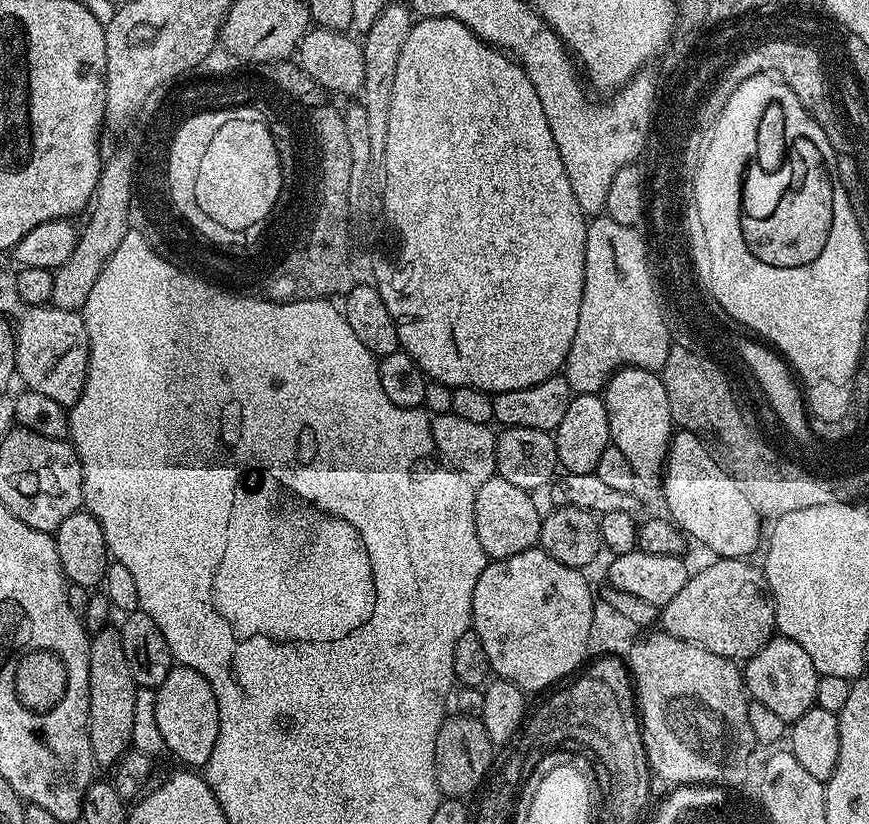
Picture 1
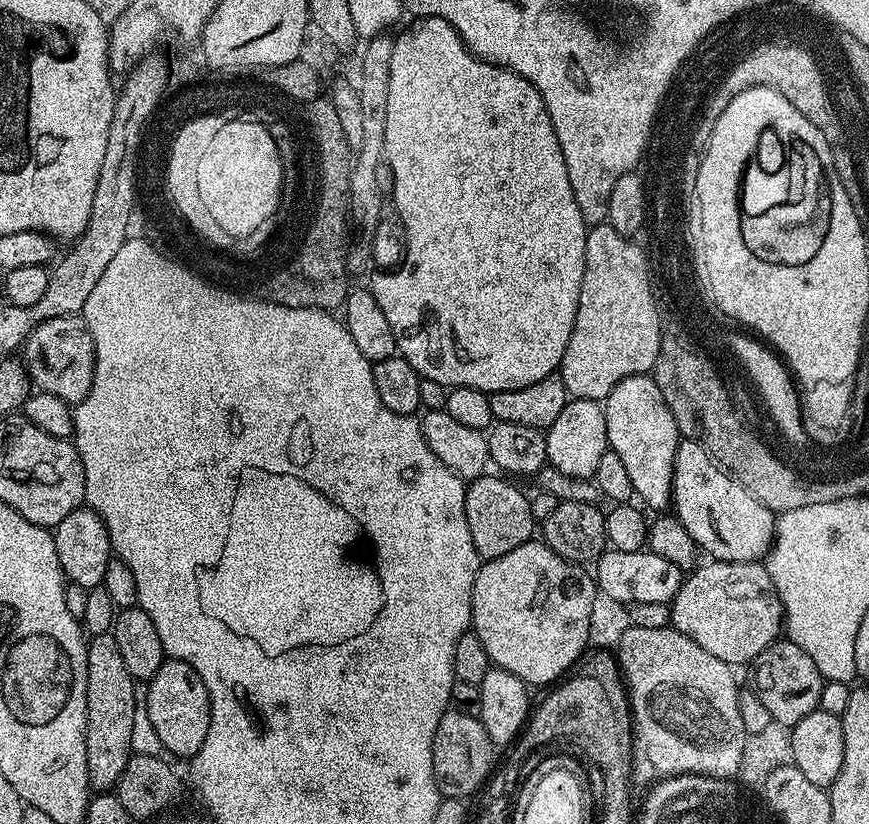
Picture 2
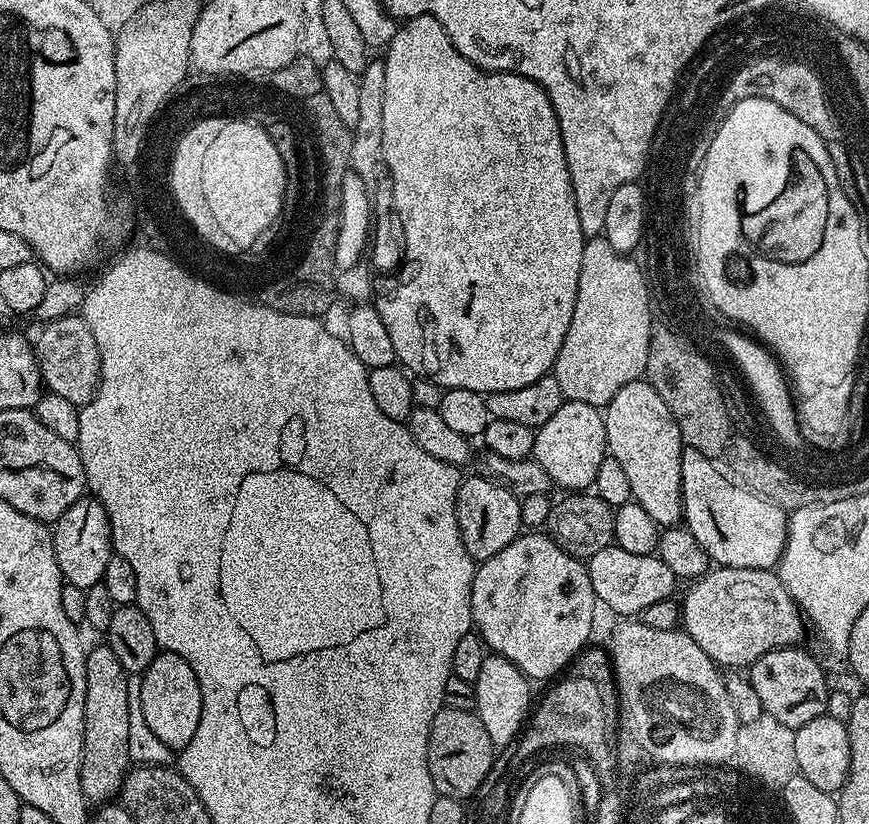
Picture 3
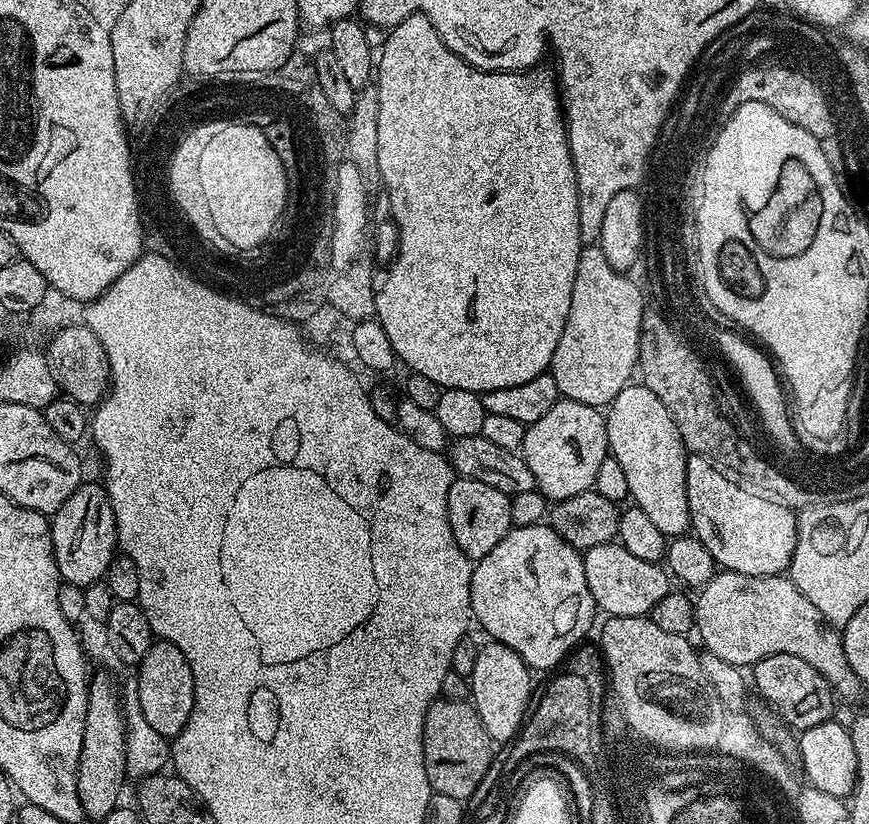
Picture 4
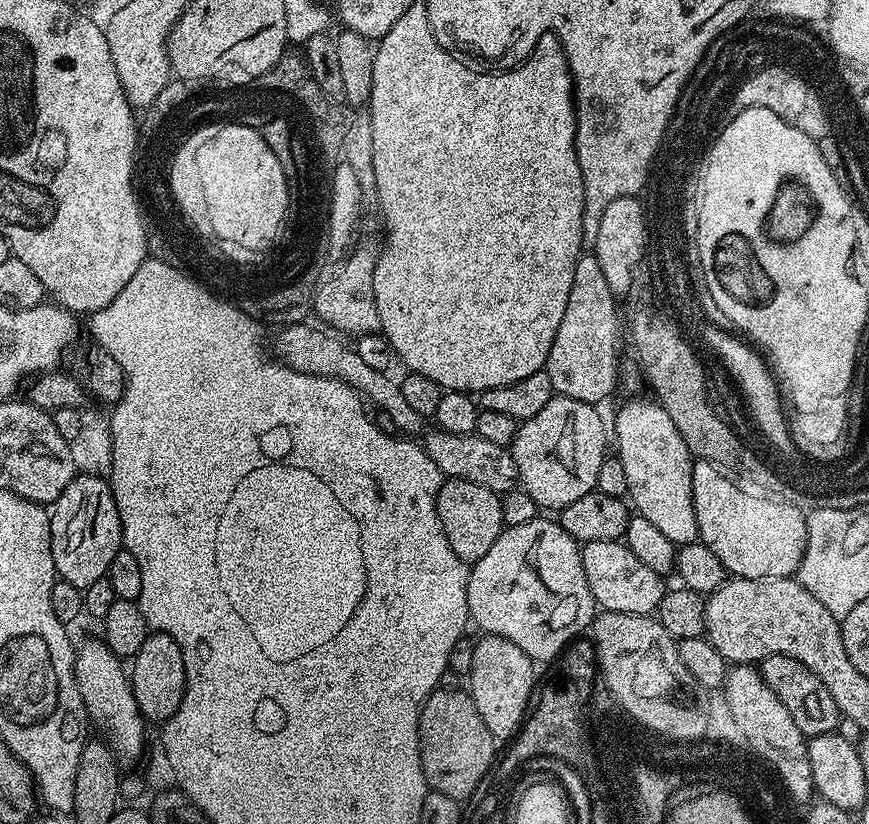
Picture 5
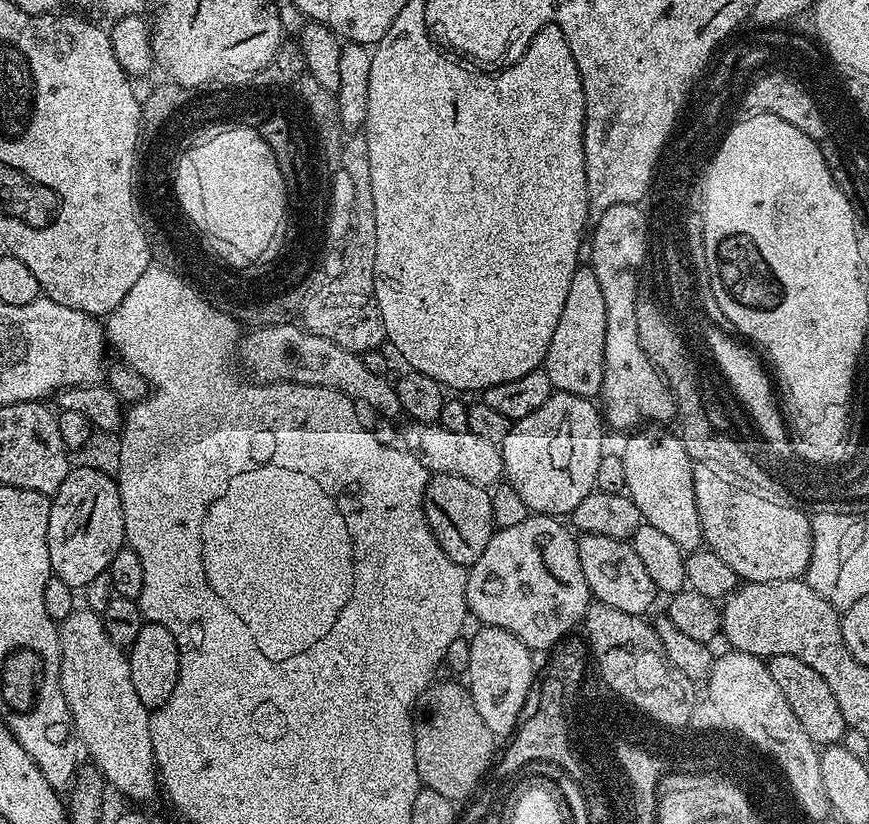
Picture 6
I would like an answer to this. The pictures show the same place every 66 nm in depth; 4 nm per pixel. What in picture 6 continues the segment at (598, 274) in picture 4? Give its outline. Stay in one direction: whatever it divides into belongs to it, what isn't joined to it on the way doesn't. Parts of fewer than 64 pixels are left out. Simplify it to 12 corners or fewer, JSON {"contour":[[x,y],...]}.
{"contour":[[590,266],[570,278],[542,367],[555,391],[596,398],[606,302]]}

